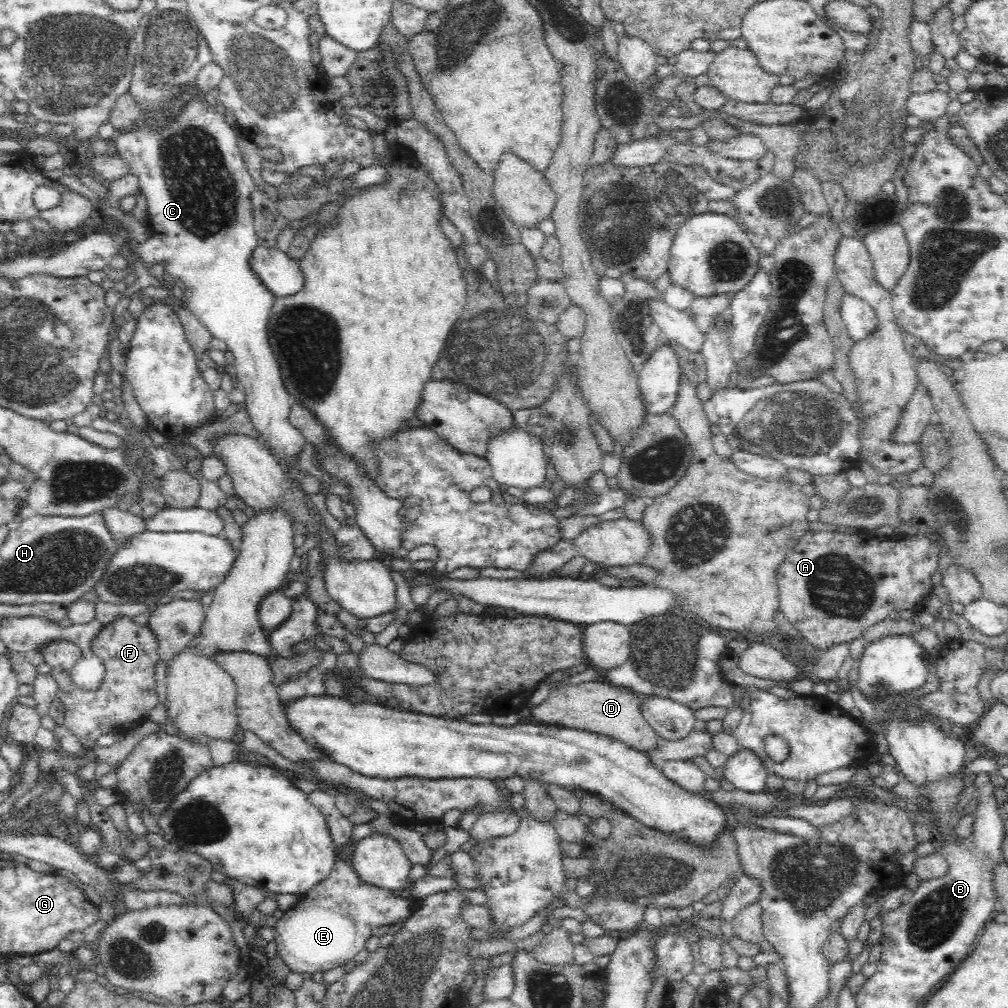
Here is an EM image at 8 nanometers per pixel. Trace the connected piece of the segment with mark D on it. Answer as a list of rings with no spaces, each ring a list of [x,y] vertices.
[[[602,679],[560,688],[550,692],[549,697],[546,702],[531,708],[529,718],[540,720],[546,725],[560,724],[563,727],[606,736],[640,752],[651,752],[666,742],[642,715],[645,700],[643,695],[616,687]]]

